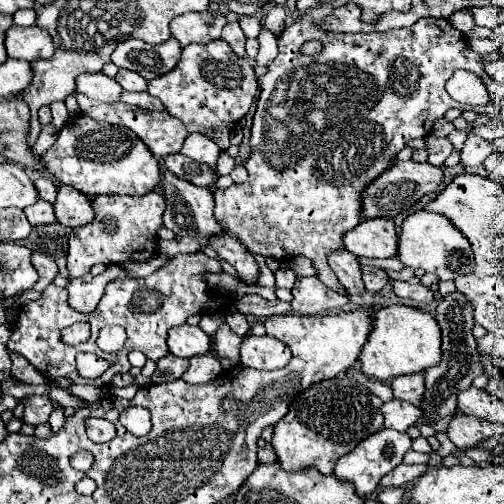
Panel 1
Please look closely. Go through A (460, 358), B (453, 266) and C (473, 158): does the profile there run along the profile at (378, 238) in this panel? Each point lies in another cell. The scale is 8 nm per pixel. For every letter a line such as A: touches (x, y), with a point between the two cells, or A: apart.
A: apart
B: touches (396, 245)
C: apart

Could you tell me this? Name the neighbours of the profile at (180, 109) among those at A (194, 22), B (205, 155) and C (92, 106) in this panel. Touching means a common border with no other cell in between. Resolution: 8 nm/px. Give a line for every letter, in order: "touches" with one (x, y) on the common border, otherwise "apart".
A: touches (201, 43)
B: touches (208, 137)
C: touches (178, 119)

